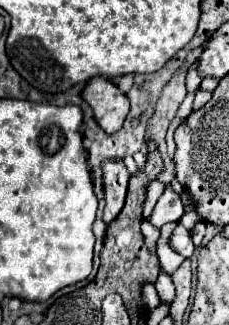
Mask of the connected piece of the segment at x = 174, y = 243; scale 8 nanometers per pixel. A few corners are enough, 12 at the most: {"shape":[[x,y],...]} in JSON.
{"shape":[[177,226],[171,234],[171,248],[191,258],[195,246],[189,230]]}

